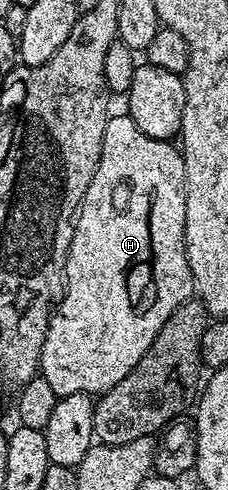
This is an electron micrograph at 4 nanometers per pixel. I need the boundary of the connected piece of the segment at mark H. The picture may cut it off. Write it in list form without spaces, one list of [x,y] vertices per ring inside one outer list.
[[[129,115],[111,117],[103,130],[99,166],[95,166],[95,174],[75,217],[63,291],[49,318],[49,329],[41,347],[39,375],[47,378],[59,398],[80,392],[109,392],[135,370],[139,358],[147,354],[167,318],[194,292],[193,275],[185,253],[185,158],[170,141],[147,138]]]

